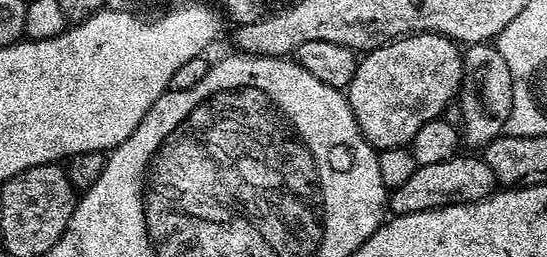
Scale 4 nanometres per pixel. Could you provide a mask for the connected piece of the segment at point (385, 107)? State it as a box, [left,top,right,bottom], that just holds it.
[345,33,464,150]

